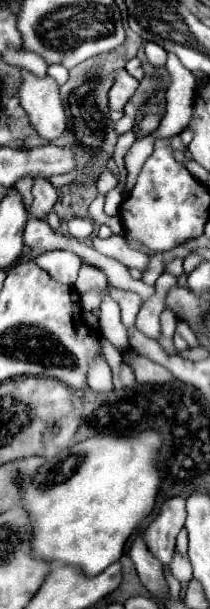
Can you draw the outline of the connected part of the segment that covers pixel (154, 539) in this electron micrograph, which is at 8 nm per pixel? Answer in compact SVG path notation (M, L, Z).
M175 496L165 500L159 512L151 518L145 530L145 540L147 540L147 548L151 548L151 554L161 564L169 564L173 558L175 538L185 524L185 516L187 516L185 500Z

